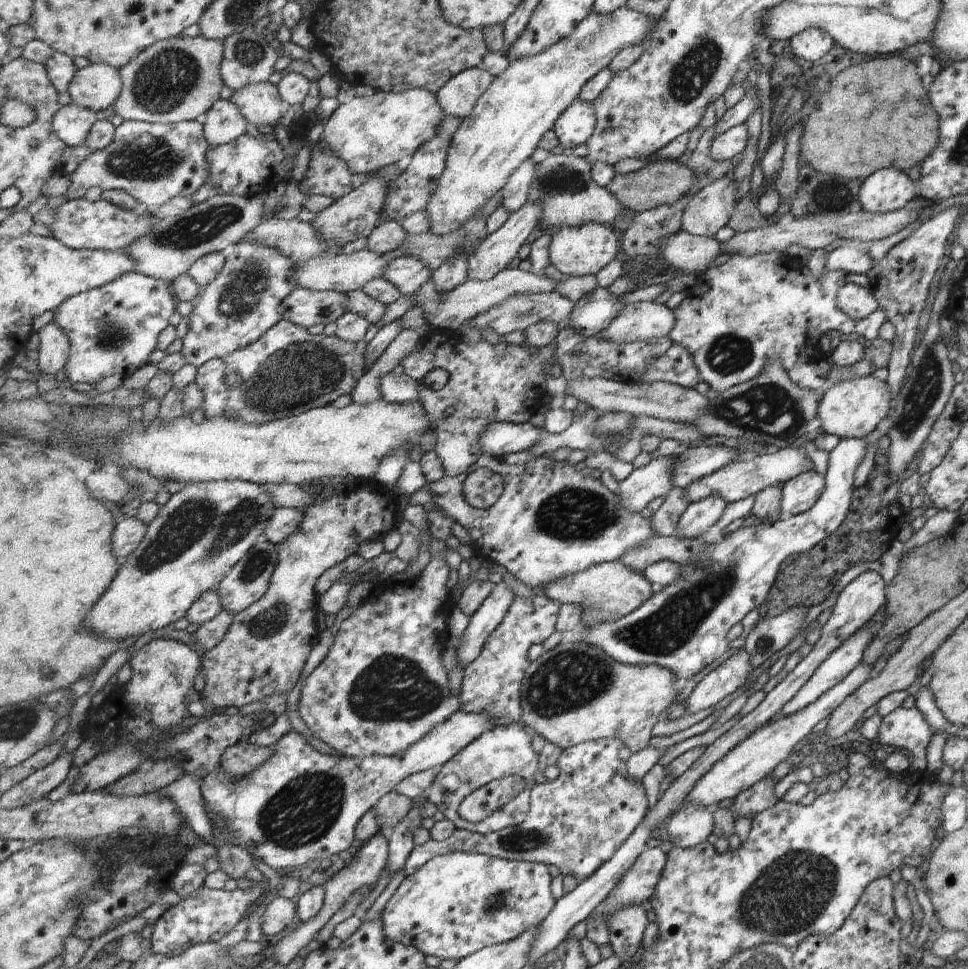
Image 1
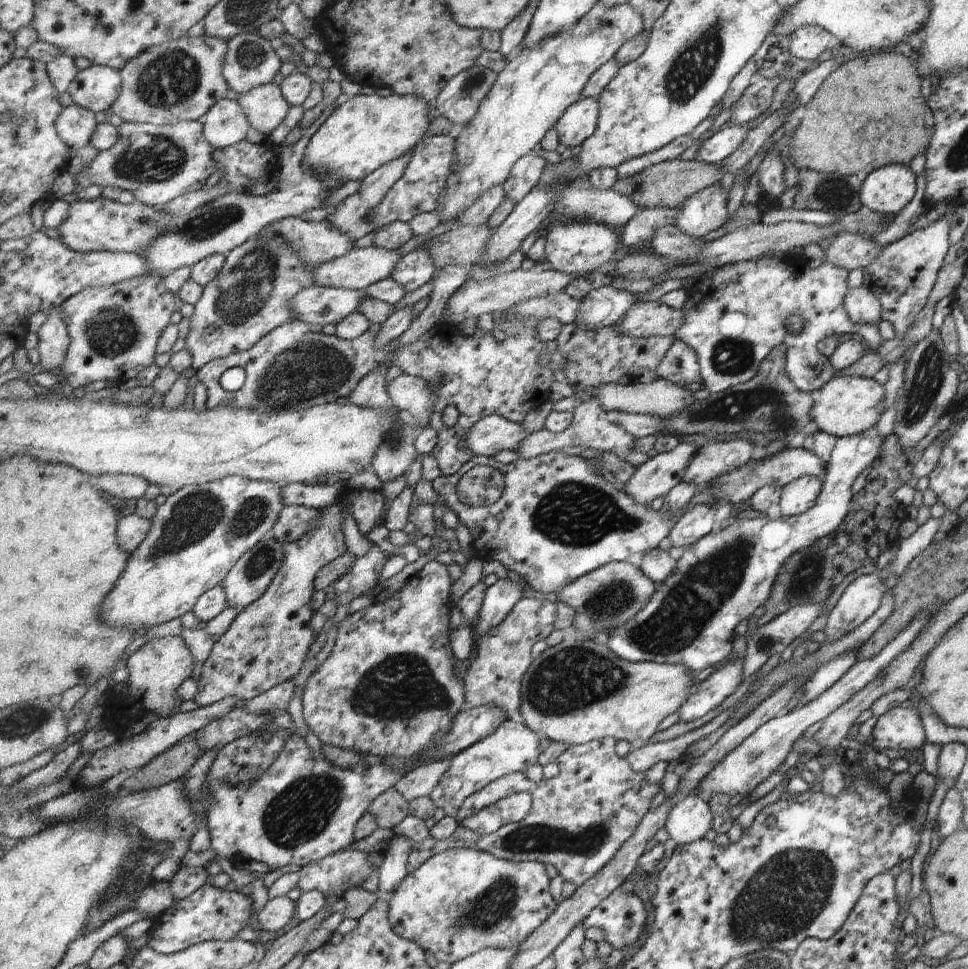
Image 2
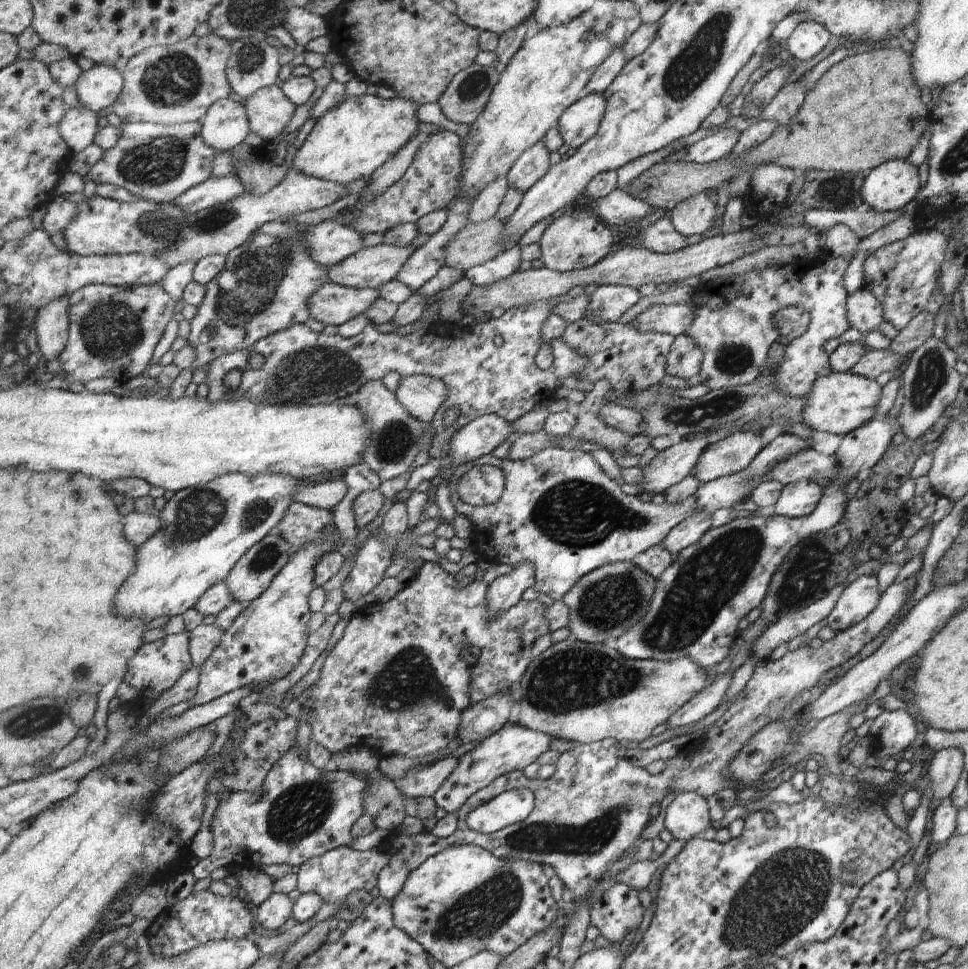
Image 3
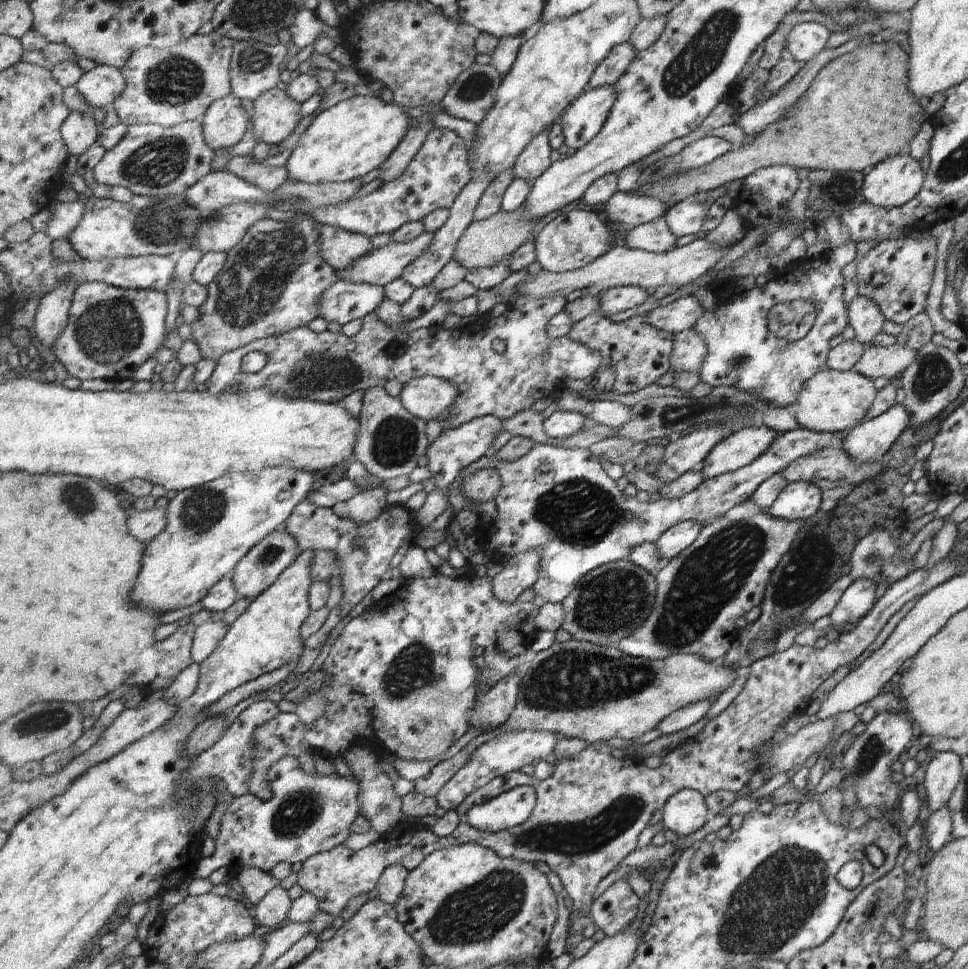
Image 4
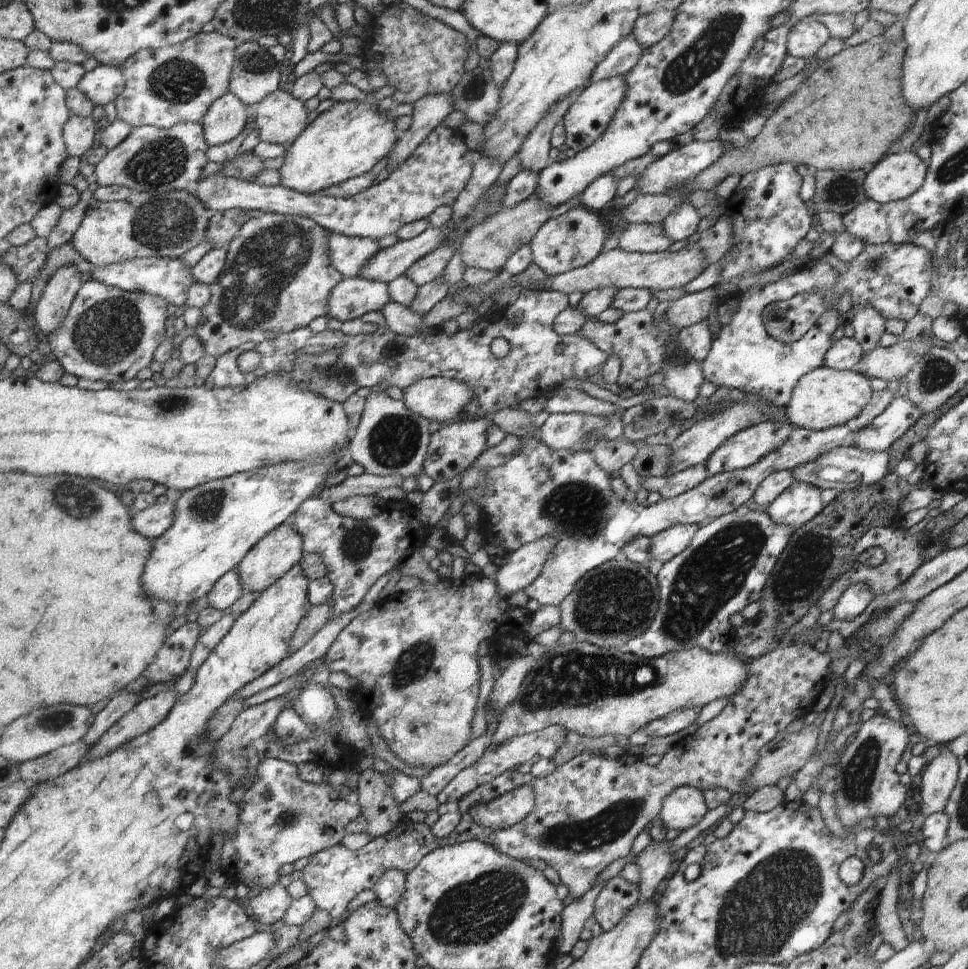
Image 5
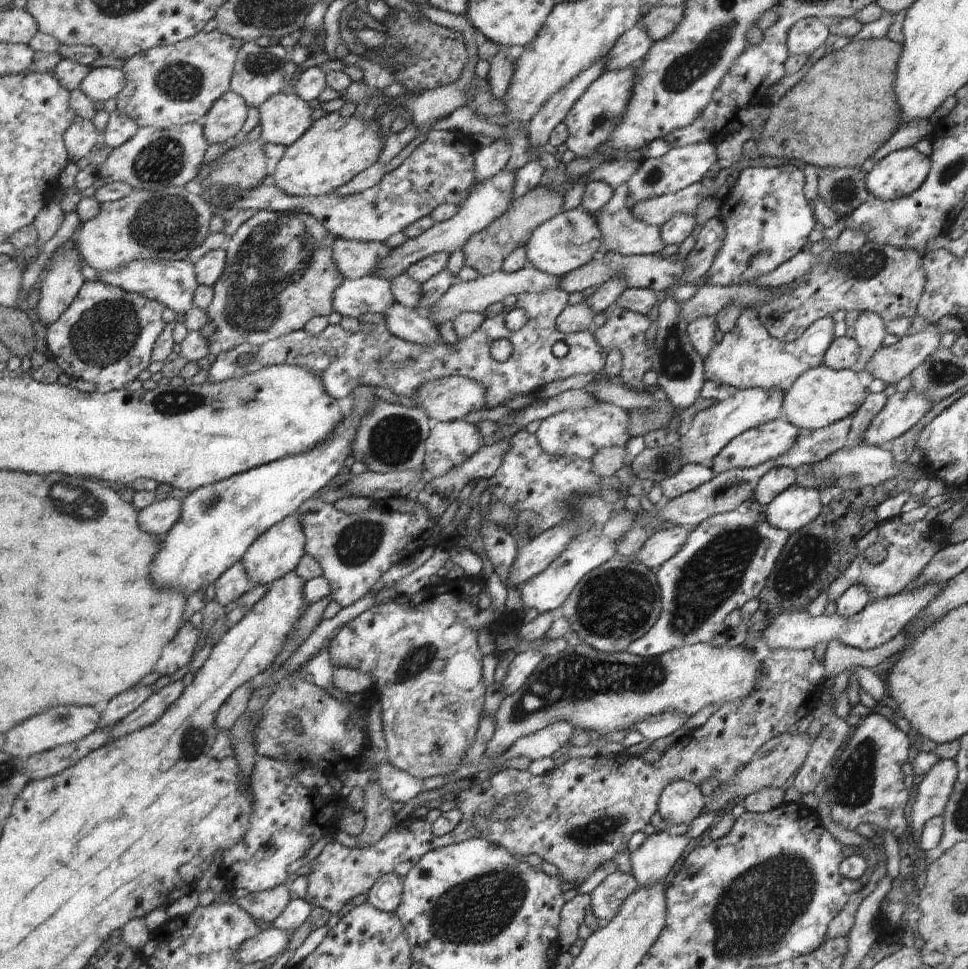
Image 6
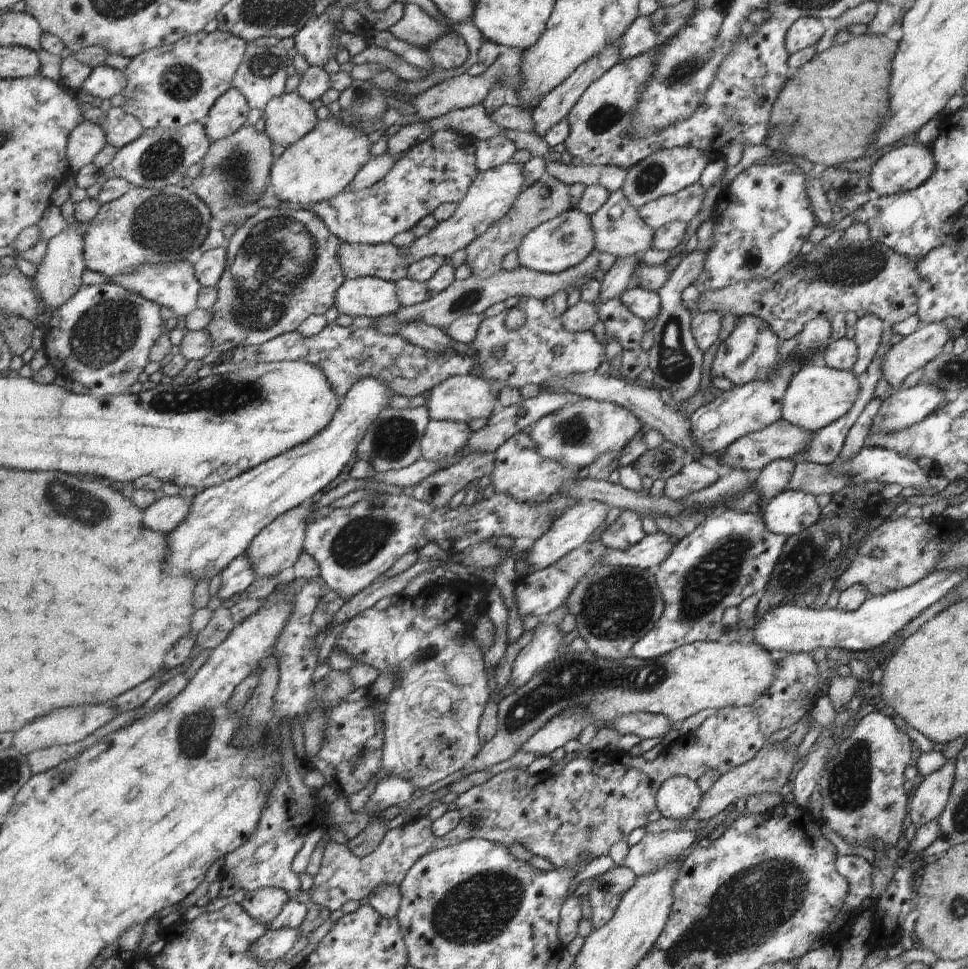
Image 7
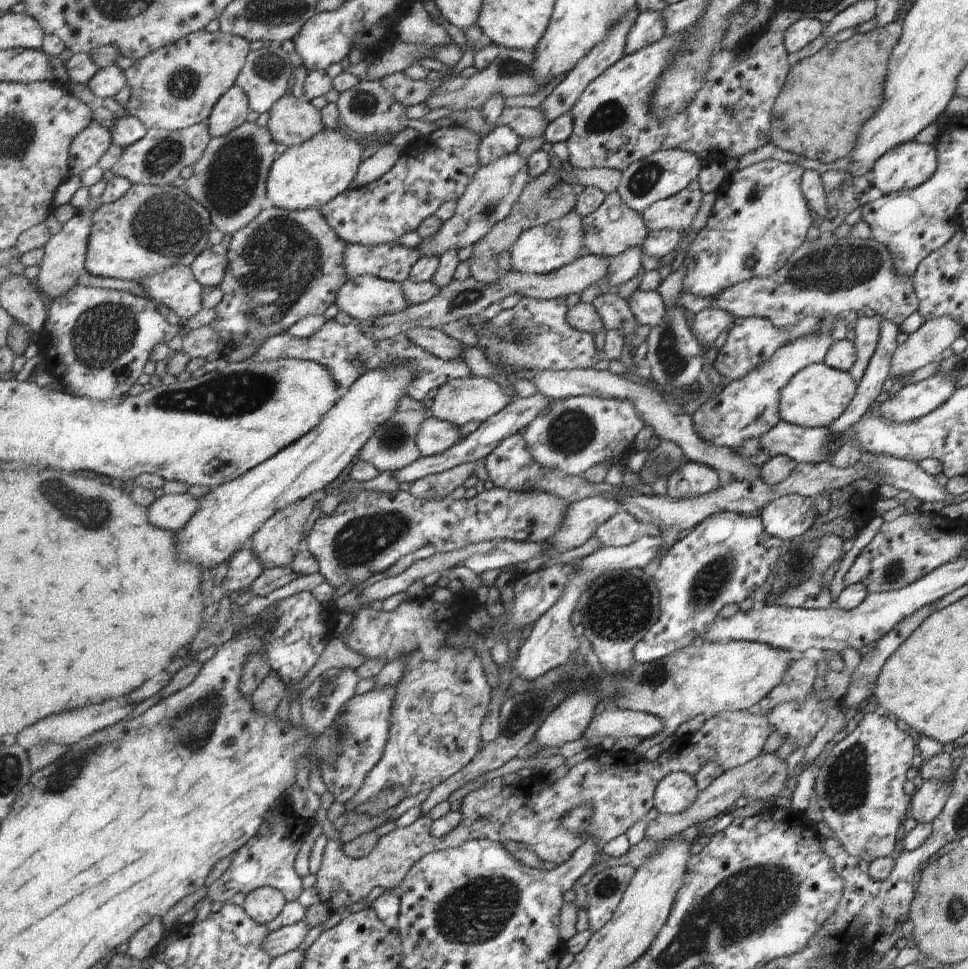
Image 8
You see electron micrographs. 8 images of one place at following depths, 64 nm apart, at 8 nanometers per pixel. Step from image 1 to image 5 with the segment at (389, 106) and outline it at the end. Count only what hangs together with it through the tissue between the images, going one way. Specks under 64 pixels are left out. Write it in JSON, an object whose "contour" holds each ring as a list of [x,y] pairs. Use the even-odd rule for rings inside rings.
{"contour":[[[346,101],[321,113],[285,154],[281,185],[305,195],[321,193],[331,186],[368,174],[398,142],[397,122],[381,114],[376,101]]]}

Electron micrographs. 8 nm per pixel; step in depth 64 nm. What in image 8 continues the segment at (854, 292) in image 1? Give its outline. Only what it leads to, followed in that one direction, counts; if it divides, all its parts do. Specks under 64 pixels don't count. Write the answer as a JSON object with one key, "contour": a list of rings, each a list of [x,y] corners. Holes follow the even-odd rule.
{"contour":[[[860,314],[854,330],[855,338],[852,344],[855,350],[856,360],[853,362],[848,374],[851,382],[857,384],[861,380],[877,345],[879,326],[877,326],[875,317],[868,318]]]}

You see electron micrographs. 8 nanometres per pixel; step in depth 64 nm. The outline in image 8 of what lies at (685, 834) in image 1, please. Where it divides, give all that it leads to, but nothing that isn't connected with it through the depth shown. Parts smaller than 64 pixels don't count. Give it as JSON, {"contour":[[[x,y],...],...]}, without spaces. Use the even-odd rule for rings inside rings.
{"contour":[[[687,771],[671,772],[659,782],[655,790],[655,806],[658,812],[675,815],[682,814],[691,808],[698,797],[695,777]]]}

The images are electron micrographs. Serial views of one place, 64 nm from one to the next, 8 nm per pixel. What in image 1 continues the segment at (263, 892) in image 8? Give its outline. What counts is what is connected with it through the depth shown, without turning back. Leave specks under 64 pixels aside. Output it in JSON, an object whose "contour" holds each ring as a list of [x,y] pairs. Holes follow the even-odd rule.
{"contour":[[[275,896],[267,903],[265,912],[261,917],[261,932],[265,938],[277,936],[289,928],[298,914],[298,907],[293,903],[293,898]]]}

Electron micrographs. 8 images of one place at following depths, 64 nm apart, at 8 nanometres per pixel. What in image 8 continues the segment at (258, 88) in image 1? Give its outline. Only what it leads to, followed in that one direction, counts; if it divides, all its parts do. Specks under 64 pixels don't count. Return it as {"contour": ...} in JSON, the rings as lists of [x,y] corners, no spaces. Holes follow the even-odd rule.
{"contour":[[[287,95],[269,112],[267,127],[275,142],[295,147],[325,132],[320,111],[310,101]]]}

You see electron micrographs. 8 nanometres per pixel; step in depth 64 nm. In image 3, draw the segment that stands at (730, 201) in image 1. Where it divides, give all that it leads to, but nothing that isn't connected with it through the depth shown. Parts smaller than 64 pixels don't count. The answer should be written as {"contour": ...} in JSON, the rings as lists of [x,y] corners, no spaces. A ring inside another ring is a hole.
{"contour":[[[707,191],[681,202],[674,210],[669,211],[675,230],[686,237],[701,234],[713,227],[713,220],[719,216],[715,208],[716,200],[716,194]]]}

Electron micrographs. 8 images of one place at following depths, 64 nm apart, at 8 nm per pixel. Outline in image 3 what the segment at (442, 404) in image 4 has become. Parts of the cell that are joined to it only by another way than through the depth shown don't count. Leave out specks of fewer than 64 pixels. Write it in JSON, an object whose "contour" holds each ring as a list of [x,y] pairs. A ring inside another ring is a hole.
{"contour":[[[426,375],[402,378],[395,392],[401,406],[405,406],[421,422],[433,422],[439,408],[449,398],[449,388],[441,379]]]}

